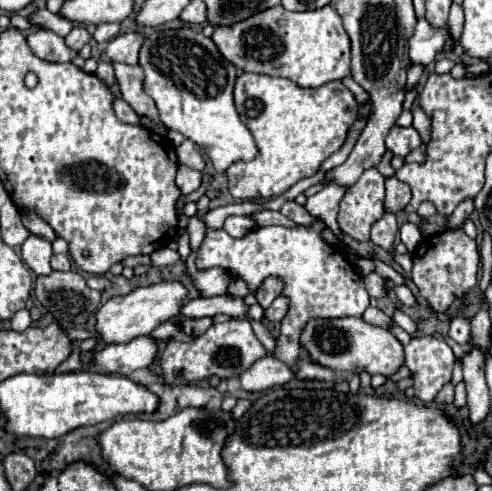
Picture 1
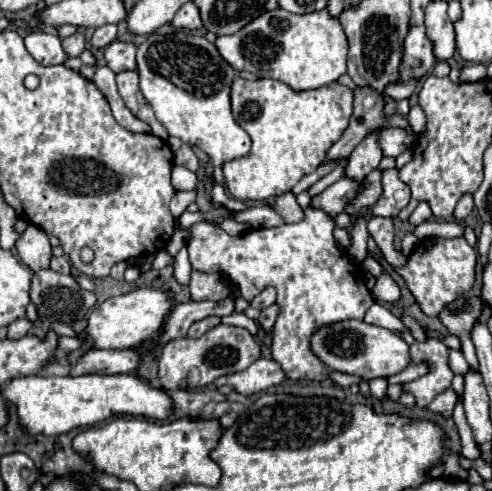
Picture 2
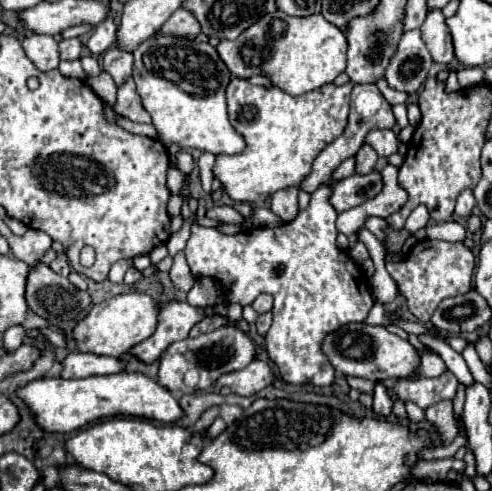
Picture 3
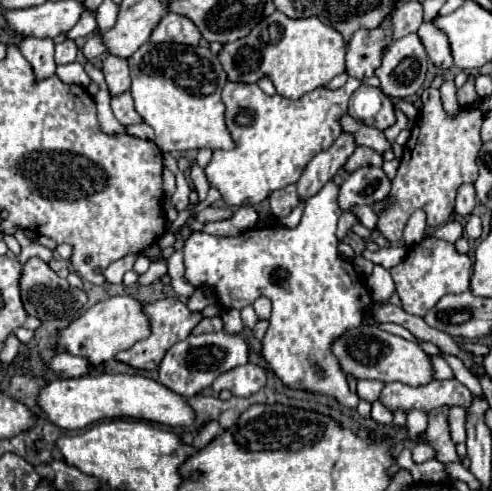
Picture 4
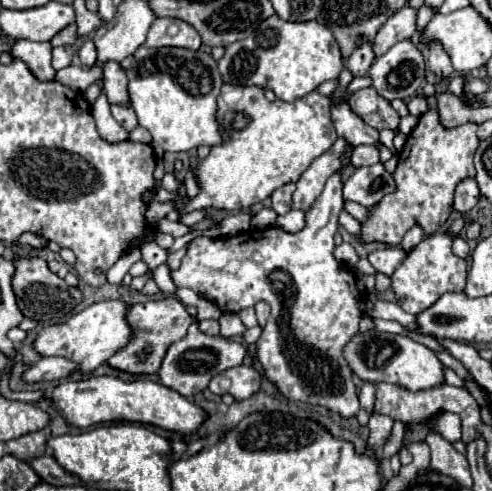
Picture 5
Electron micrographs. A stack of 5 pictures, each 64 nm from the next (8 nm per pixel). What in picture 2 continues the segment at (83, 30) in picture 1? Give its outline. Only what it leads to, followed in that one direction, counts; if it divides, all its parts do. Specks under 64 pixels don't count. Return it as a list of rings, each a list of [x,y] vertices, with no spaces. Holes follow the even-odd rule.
[[[78,30],[76,34],[68,36],[62,40],[62,46],[66,50],[66,54],[72,58],[72,56],[80,56],[80,52],[86,48],[86,36],[82,30]]]

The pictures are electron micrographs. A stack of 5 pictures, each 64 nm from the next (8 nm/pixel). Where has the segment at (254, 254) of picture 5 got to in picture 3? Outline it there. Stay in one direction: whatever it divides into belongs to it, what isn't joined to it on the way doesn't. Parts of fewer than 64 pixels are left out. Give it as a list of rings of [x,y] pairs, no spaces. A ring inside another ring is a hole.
[[[320,186],[308,204],[306,210],[298,214],[296,220],[290,224],[282,224],[276,228],[250,228],[242,230],[234,236],[228,236],[216,228],[206,228],[200,224],[192,224],[192,236],[184,248],[188,266],[192,270],[192,276],[210,276],[220,280],[220,284],[226,290],[226,300],[238,302],[242,306],[256,300],[258,294],[268,292],[274,296],[274,322],[266,334],[266,350],[270,360],[276,364],[282,380],[292,384],[314,384],[314,386],[326,386],[332,384],[336,378],[336,372],[328,358],[320,350],[322,338],[350,322],[364,322],[368,316],[368,310],[374,306],[374,298],[368,290],[364,270],[356,266],[356,262],[350,258],[348,252],[340,250],[336,246],[336,210],[328,202],[330,186]]]

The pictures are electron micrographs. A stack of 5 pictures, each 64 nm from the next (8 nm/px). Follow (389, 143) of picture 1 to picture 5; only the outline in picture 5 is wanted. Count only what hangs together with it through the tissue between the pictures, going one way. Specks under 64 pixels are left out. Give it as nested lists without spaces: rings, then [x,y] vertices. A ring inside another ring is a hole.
[[[340,102],[332,108],[332,122],[336,126],[338,136],[342,136],[344,140],[348,140],[352,146],[360,146],[360,144],[370,144],[376,148],[382,148],[380,142],[380,134],[376,128],[368,126],[360,116],[356,116],[348,102]]]

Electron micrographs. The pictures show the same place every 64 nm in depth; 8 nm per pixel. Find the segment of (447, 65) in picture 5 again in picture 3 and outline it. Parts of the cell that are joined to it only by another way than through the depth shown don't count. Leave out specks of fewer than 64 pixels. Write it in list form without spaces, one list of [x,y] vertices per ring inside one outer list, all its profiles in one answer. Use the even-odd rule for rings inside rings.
[[[434,8],[428,12],[420,30],[422,30],[422,40],[426,42],[430,54],[436,62],[452,62],[454,60],[452,36],[448,32],[446,18],[440,8]]]

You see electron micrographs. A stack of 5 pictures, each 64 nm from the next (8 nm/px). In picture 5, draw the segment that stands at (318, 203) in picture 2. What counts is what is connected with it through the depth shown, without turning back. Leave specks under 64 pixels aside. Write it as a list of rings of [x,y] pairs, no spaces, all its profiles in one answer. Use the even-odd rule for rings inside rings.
[[[374,164],[354,170],[354,174],[344,182],[344,200],[378,204],[386,194],[394,192],[394,188],[392,174],[388,174],[382,164]]]

